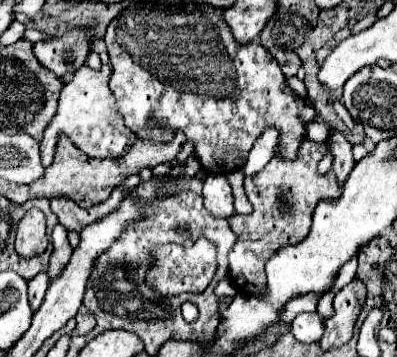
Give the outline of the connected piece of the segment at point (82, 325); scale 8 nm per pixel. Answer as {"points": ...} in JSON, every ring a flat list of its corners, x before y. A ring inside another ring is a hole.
{"points":[[84,307,80,309,80,313,76,313,76,329,72,331,72,335,86,335,94,325,96,325,96,321,94,321,94,315,90,313,90,311,86,311]]}

